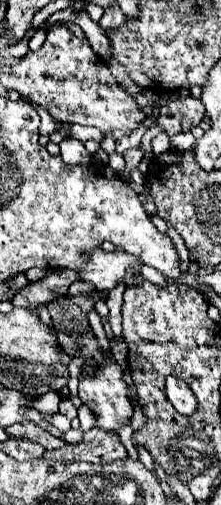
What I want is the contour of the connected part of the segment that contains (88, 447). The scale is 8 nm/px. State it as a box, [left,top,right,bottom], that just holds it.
[45,429,127,463]

